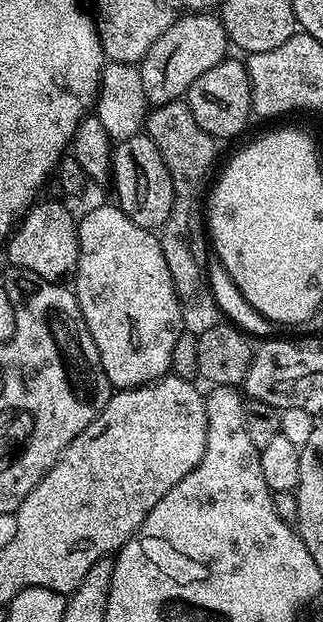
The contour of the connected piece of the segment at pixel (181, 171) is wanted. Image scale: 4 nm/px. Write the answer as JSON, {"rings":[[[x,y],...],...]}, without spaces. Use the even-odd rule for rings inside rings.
{"rings":[[[185,100],[168,102],[154,106],[147,113],[144,132],[160,148],[160,156],[164,156],[164,164],[168,164],[168,172],[172,176],[172,212],[168,212],[168,220],[160,227],[158,243],[164,252],[164,260],[168,263],[168,272],[172,272],[172,284],[176,288],[179,299],[191,294],[191,290],[200,287],[198,278],[207,273],[207,263],[198,262],[192,268],[179,268],[176,256],[184,252],[202,252],[208,248],[208,226],[204,221],[204,195],[208,190],[205,178],[209,176],[217,156],[216,139],[200,124],[196,124],[196,116],[192,116],[192,108]]]}

